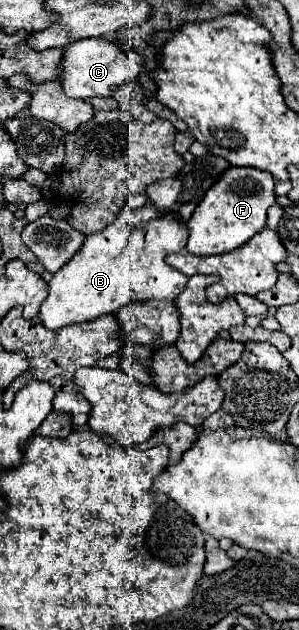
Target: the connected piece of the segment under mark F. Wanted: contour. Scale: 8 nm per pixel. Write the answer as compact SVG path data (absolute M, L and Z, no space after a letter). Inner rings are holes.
M228 167L188 219L190 237L186 249L194 255L222 255L238 249L264 227L266 211L274 203L274 177L270 173L252 167Z

